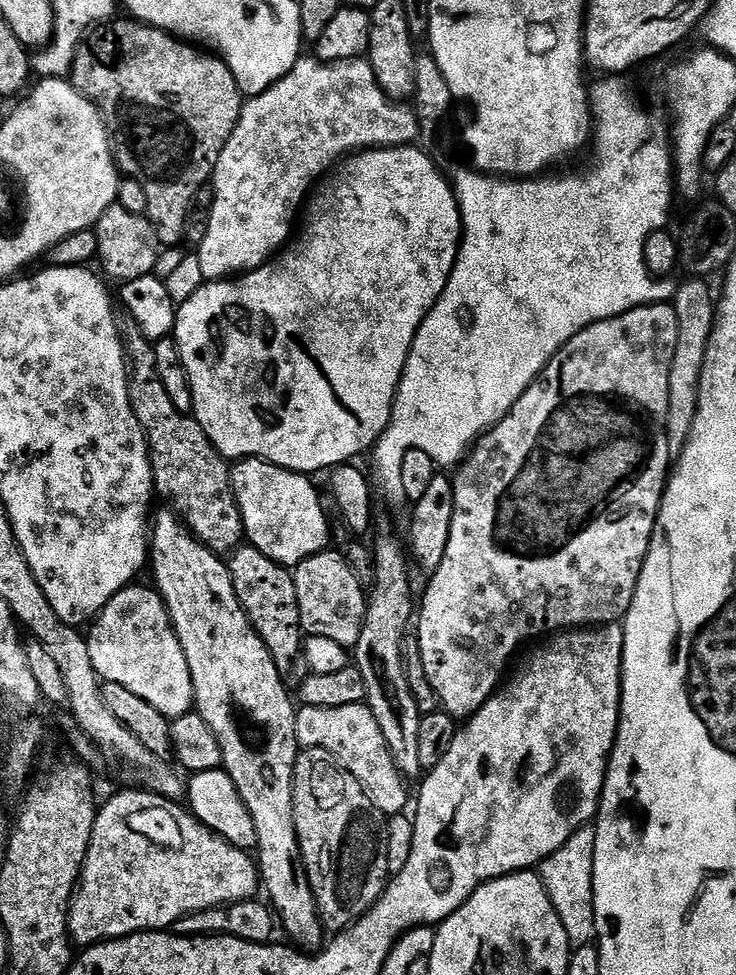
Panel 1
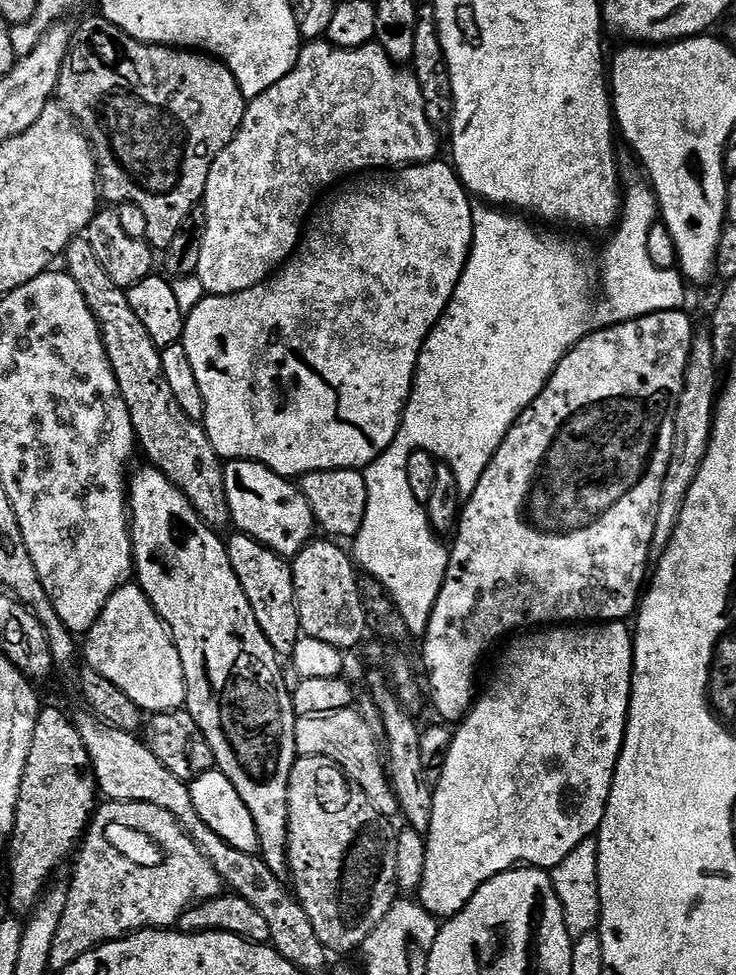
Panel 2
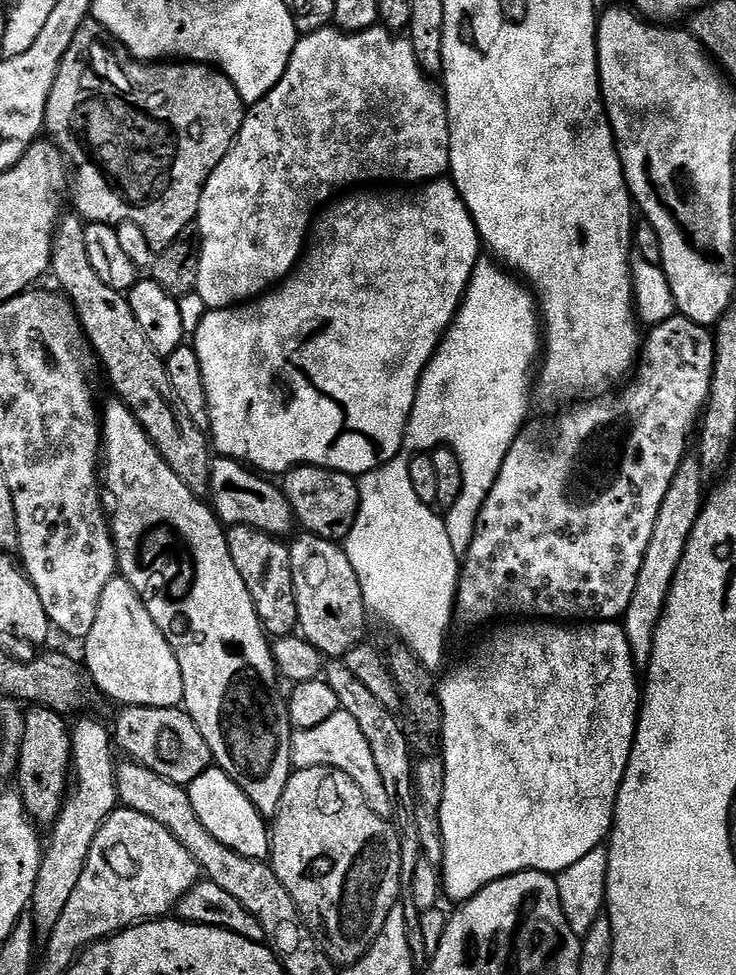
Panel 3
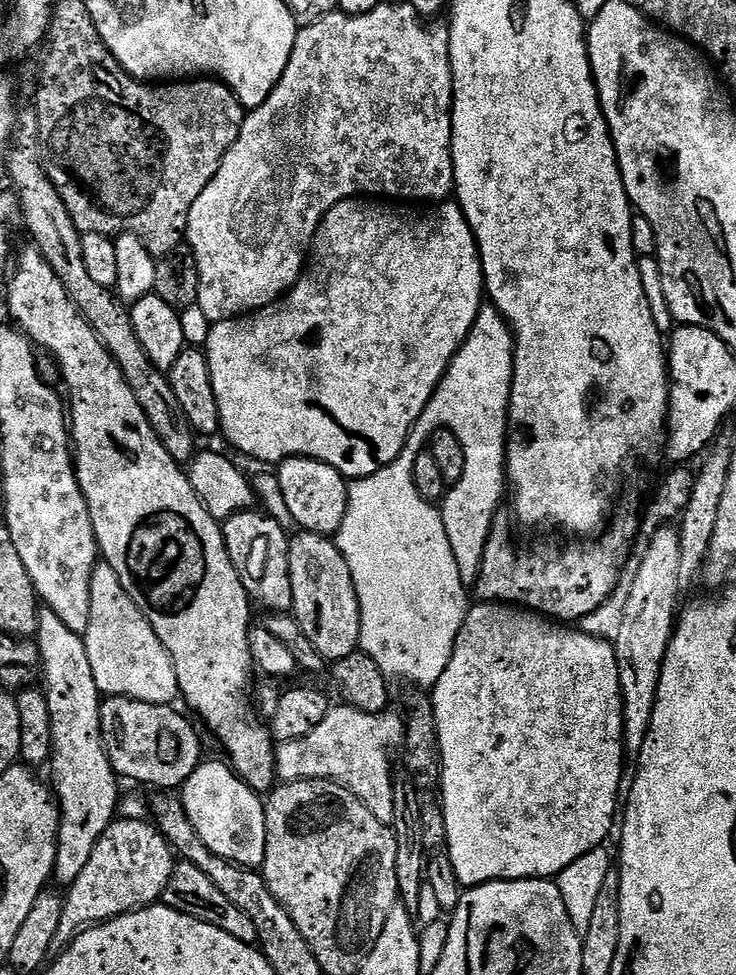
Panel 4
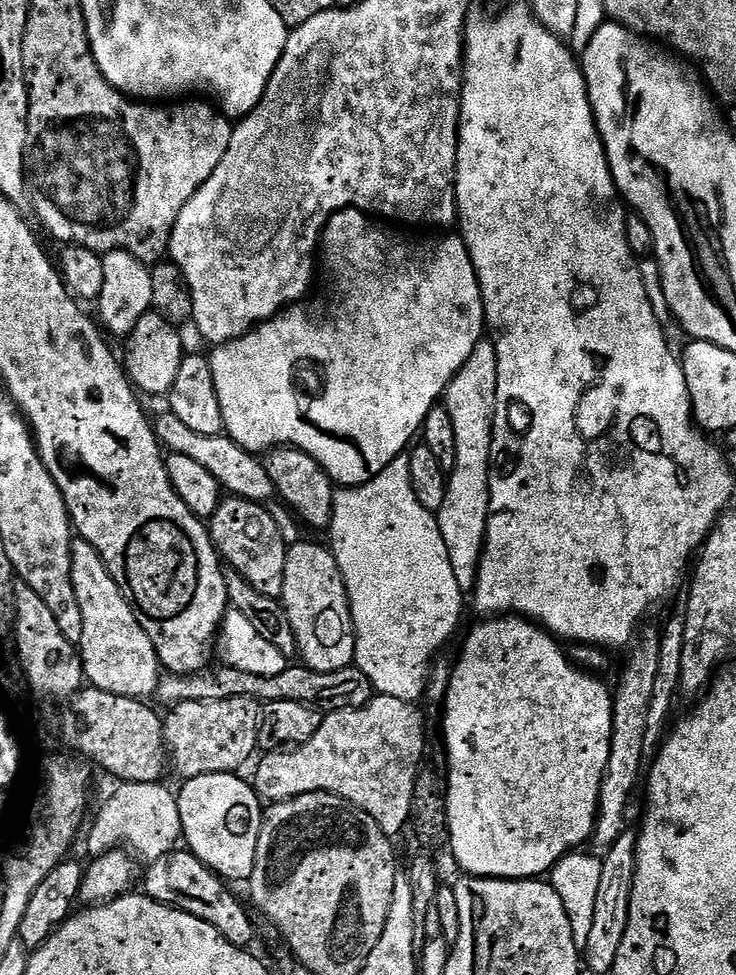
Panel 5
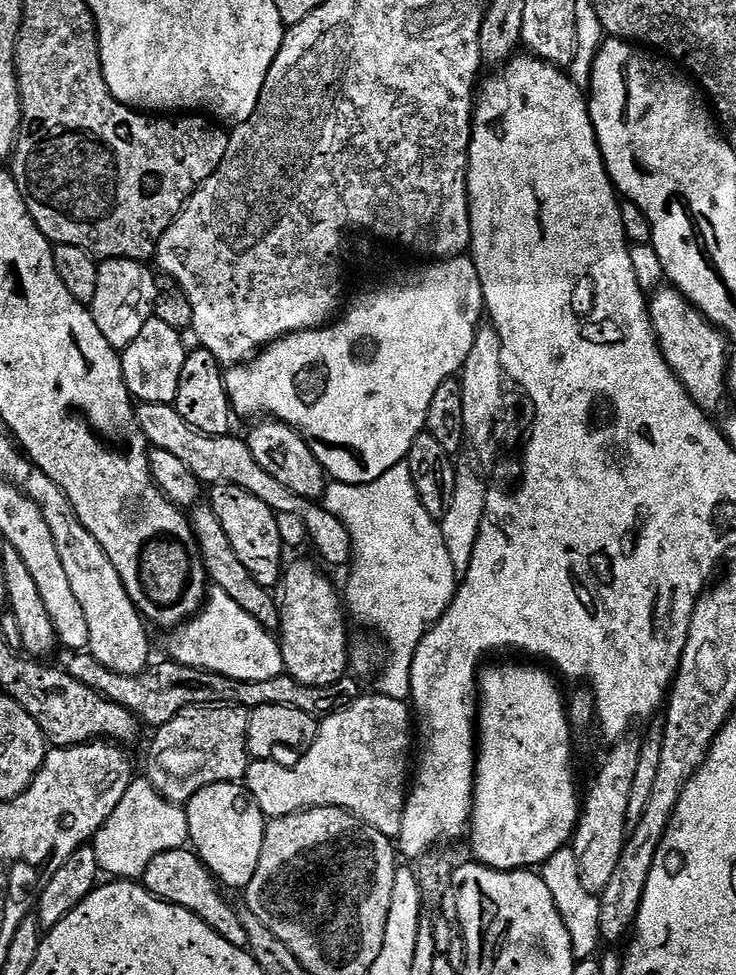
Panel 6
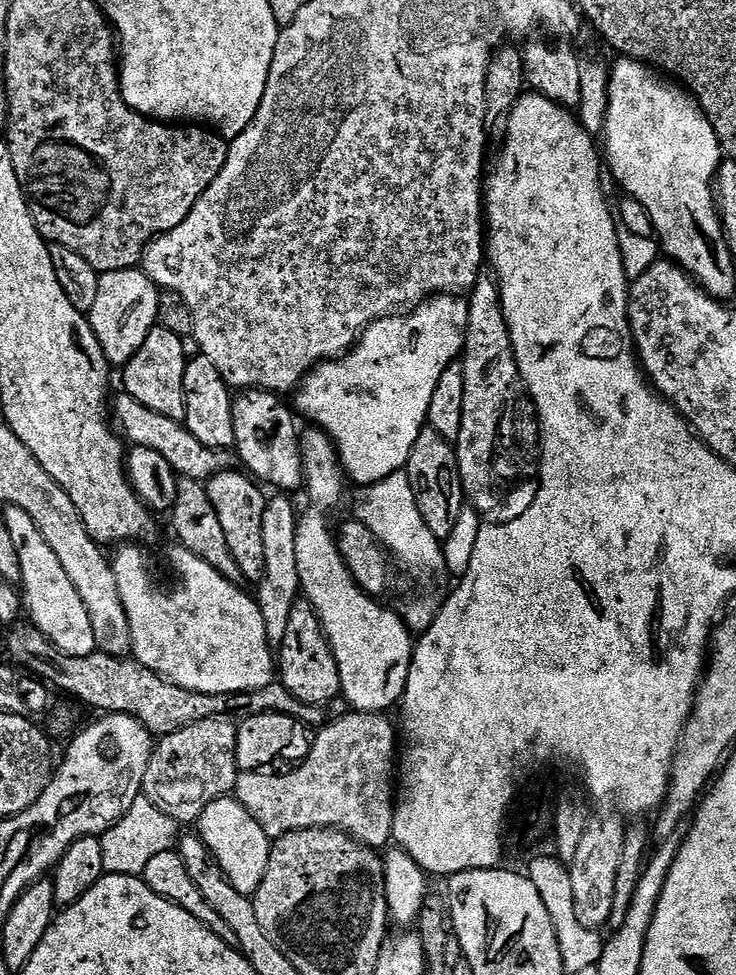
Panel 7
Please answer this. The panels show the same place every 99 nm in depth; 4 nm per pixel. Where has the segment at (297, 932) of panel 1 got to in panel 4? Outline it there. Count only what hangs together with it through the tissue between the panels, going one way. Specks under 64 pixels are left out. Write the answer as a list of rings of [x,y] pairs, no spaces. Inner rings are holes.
[[[28,246],[28,249],[21,254],[20,261],[18,260],[19,256],[15,261],[14,271],[11,273],[11,276],[13,275],[12,281],[8,284],[8,312],[12,315],[13,320],[11,320],[11,323],[23,332],[37,349],[45,348],[56,359],[56,364],[60,367],[61,374],[64,375],[64,384],[68,387],[66,404],[70,409],[70,443],[74,449],[76,477],[78,478],[78,486],[88,503],[99,555],[102,557],[103,563],[110,565],[114,574],[118,574],[126,594],[130,594],[130,598],[138,606],[140,613],[148,619],[154,634],[158,634],[162,646],[170,654],[174,674],[178,678],[182,700],[185,700],[208,723],[209,730],[220,739],[221,746],[228,751],[226,760],[232,771],[253,792],[267,794],[272,791],[278,780],[276,775],[276,749],[278,744],[272,738],[271,727],[265,721],[263,724],[262,721],[256,720],[251,706],[248,705],[248,687],[252,684],[252,672],[254,673],[254,661],[252,659],[252,631],[254,628],[252,611],[254,611],[254,605],[248,599],[248,592],[244,588],[244,583],[240,581],[240,575],[234,566],[234,562],[230,562],[230,554],[226,550],[226,542],[224,541],[224,529],[210,515],[204,503],[198,498],[198,494],[192,489],[192,484],[188,481],[187,471],[177,464],[174,458],[170,458],[166,446],[162,446],[158,434],[154,434],[154,430],[150,426],[146,414],[142,414],[142,406],[138,406],[138,398],[134,398],[134,390],[130,390],[122,370],[114,362],[114,358],[108,353],[96,331],[88,325],[84,315],[76,309],[74,302],[66,294],[62,282],[58,282],[58,274],[54,274],[54,270],[50,270],[46,258],[42,258],[42,254],[34,246]]]

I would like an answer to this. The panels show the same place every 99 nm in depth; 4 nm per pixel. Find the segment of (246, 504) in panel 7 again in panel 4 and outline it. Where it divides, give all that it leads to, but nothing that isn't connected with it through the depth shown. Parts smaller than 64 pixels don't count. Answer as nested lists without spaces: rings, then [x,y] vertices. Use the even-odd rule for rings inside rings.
[[[249,510],[247,512],[239,512],[231,516],[229,520],[223,521],[224,541],[226,542],[226,550],[230,554],[230,562],[234,562],[234,566],[240,575],[240,581],[244,583],[244,588],[248,592],[248,599],[253,605],[260,604],[269,613],[282,612],[285,614],[292,612],[292,603],[294,602],[294,586],[290,586],[290,558],[288,557],[289,533],[284,533],[284,528],[272,516],[267,516],[261,510]]]

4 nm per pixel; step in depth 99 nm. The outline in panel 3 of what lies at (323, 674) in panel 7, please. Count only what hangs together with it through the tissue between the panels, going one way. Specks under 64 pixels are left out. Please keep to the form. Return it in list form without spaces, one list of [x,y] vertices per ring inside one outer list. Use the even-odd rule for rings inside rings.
[[[300,534],[290,544],[294,594],[298,602],[299,631],[328,658],[343,658],[364,636],[366,609],[362,588],[345,549],[339,543]]]

